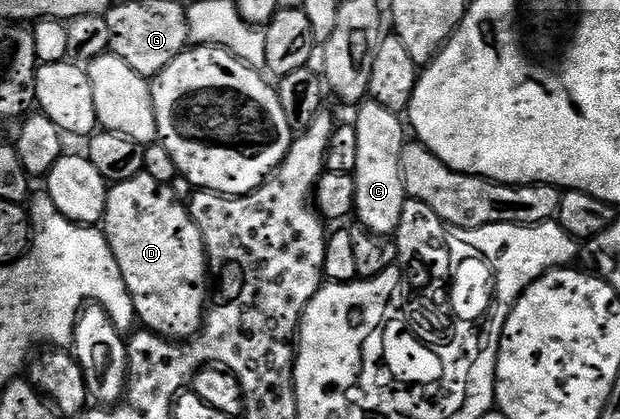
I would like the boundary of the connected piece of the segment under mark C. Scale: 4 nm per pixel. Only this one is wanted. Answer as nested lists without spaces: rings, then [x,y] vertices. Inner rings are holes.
[[[372,99],[357,106],[356,113],[358,118],[352,121],[356,131],[354,213],[362,220],[359,221],[361,228],[371,233],[394,235],[398,231],[400,211],[404,211],[404,203],[408,200],[402,178],[402,147],[408,140],[408,133],[399,114],[388,111],[388,107],[380,107],[380,103]]]

